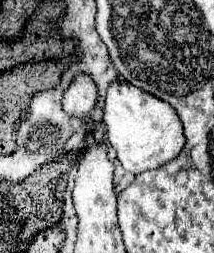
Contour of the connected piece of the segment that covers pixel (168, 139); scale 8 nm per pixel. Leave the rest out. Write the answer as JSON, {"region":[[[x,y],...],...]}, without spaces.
{"region":[[[123,77],[113,81],[107,89],[103,123],[107,127],[107,139],[111,147],[117,151],[117,159],[121,161],[123,169],[133,175],[165,165],[167,161],[175,159],[185,145],[183,125],[175,109],[155,95],[135,87],[133,83],[127,83]]]}

